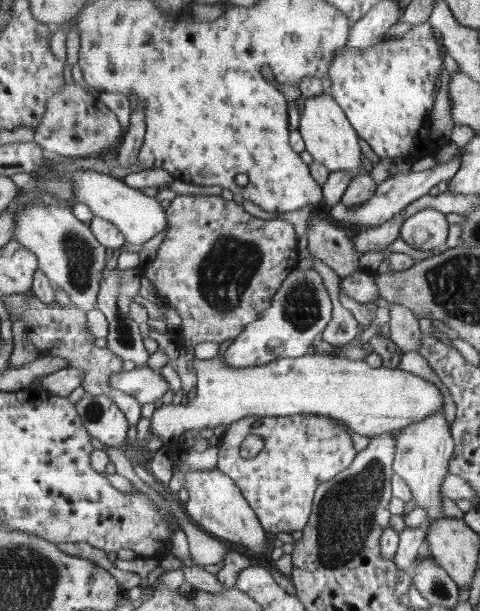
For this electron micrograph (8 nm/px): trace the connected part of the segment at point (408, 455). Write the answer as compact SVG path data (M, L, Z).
M442 410L399 430L393 471L413 490L416 507L425 509L426 513L429 513L427 525L431 524L432 520L442 517L441 487L448 473L448 459L452 459L454 445L450 425L446 422Z

